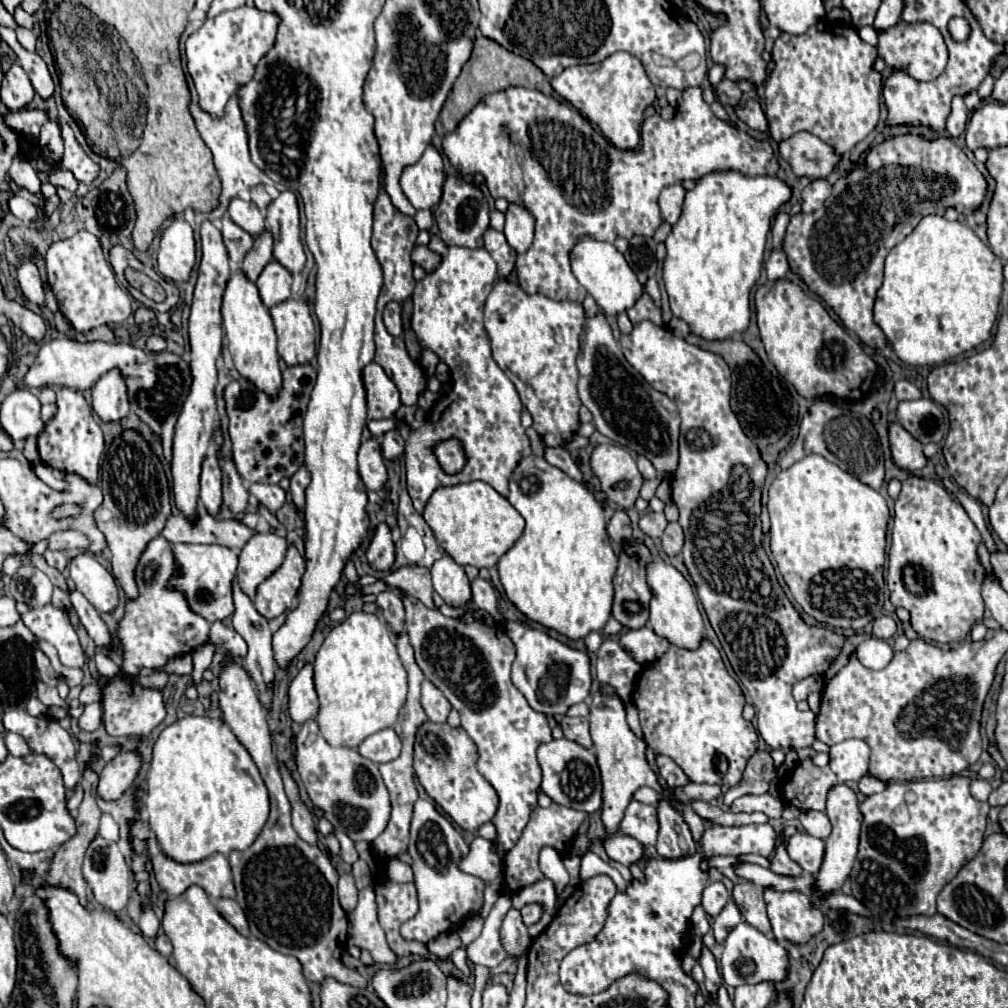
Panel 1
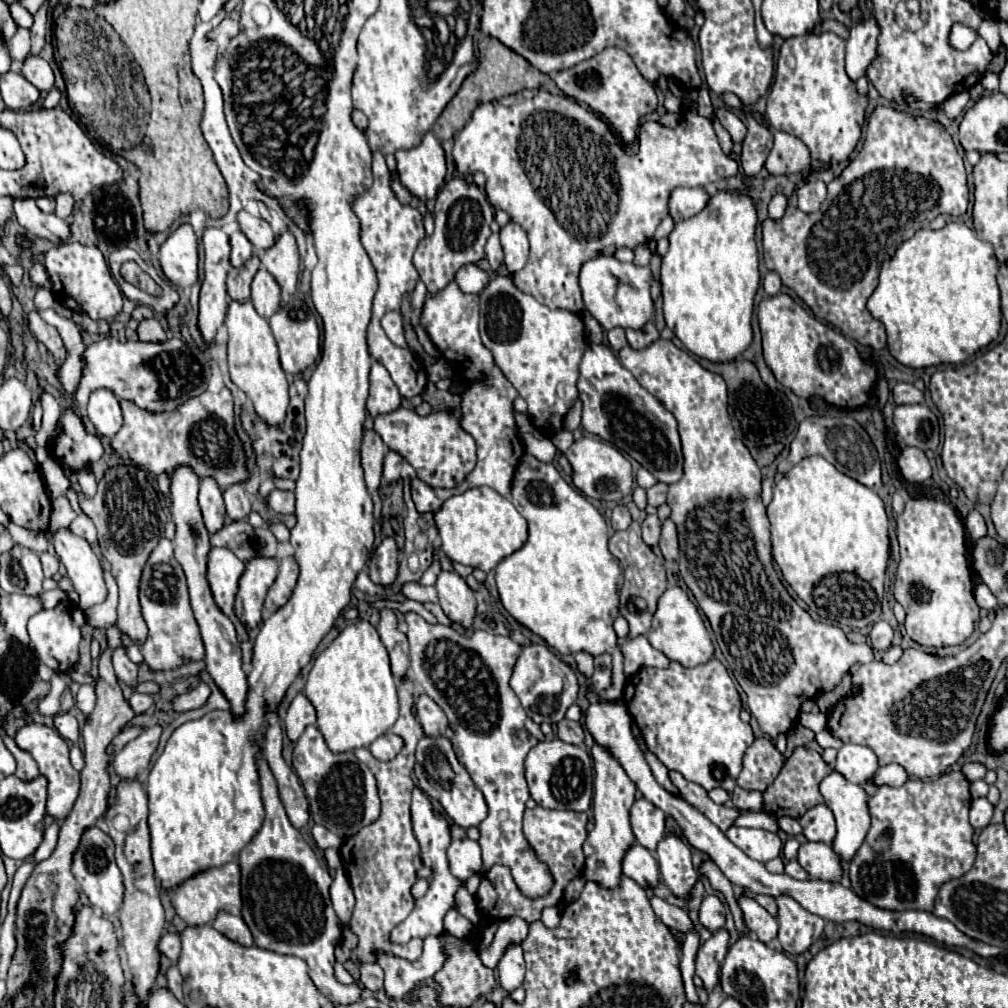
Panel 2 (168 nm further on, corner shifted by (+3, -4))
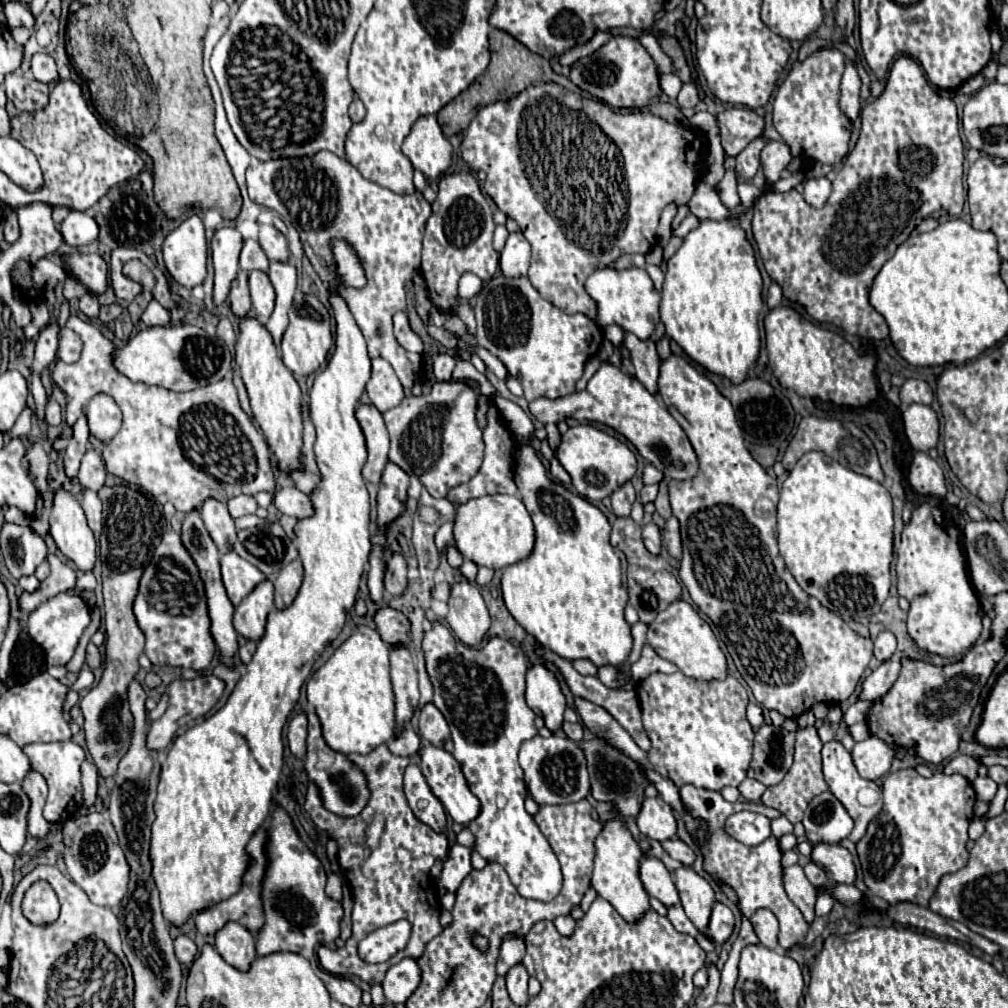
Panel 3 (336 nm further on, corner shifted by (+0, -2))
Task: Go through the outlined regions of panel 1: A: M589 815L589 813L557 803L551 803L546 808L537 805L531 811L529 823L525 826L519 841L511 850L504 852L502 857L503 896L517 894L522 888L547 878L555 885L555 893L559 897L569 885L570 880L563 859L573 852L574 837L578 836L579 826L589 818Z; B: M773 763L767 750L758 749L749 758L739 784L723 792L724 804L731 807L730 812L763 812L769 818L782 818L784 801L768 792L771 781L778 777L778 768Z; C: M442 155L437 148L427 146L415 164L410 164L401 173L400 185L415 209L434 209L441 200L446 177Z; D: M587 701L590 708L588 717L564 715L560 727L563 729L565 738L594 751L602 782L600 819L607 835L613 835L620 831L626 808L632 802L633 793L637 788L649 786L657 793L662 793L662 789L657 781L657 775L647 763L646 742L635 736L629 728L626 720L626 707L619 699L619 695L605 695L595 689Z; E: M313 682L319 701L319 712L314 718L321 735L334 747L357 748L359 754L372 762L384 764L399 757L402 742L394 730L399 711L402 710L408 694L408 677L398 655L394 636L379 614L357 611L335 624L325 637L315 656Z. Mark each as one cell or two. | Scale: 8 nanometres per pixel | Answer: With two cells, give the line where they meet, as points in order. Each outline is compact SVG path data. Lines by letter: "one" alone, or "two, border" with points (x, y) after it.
A: two, border (562, 859), (550, 846), (546, 846), (541, 851), (539, 868), (546, 877)
B: two, border (767, 792), (740, 795), (729, 805)
C: one
D: two, border (588, 717), (589, 733), (592, 748)
E: two, border (393, 727), (384, 727), (375, 731), (357, 748)

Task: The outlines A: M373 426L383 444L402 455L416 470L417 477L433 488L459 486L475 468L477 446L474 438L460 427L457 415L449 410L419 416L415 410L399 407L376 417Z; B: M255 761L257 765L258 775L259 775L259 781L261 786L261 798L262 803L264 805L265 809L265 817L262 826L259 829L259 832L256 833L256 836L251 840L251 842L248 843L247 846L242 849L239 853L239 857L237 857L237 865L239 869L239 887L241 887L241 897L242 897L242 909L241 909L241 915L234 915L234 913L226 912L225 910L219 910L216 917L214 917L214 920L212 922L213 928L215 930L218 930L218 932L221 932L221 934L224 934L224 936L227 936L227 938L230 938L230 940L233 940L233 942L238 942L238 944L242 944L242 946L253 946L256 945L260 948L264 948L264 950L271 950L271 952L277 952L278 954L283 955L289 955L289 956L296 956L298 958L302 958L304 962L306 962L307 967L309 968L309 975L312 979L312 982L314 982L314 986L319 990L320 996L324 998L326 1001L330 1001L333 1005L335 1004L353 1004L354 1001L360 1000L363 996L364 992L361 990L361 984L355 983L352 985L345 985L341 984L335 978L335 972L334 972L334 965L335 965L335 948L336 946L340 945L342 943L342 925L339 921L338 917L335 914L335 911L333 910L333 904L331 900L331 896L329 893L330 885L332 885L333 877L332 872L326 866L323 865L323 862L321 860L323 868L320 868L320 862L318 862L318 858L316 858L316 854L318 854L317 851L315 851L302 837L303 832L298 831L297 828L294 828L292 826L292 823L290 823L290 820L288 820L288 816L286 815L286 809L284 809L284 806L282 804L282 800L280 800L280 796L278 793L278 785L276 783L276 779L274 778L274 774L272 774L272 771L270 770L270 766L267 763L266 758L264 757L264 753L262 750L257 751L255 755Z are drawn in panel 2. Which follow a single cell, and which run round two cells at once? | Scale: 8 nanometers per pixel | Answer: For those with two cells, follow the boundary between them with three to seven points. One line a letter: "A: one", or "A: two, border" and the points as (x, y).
A: one
B: two, border (241, 915), (249, 929), (254, 944)

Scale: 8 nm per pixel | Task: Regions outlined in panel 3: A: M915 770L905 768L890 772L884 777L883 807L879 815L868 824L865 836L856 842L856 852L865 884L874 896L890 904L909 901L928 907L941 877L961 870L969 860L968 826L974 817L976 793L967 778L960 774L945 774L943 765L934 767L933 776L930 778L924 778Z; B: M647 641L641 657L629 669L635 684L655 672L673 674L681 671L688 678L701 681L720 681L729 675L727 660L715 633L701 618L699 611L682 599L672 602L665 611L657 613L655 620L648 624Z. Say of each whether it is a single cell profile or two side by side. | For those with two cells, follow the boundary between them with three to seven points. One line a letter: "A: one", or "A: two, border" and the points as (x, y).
A: one
B: two, border (648, 643), (661, 657), (670, 661), (678, 670)

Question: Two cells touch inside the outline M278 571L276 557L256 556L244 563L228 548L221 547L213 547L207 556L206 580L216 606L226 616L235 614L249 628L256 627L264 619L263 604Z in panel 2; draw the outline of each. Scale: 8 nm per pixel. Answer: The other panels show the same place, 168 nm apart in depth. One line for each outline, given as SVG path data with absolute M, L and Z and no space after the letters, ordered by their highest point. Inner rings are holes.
M213 547L207 556L206 580L211 596L226 616L233 616L238 581L244 573L245 563L228 548Z
M256 556L247 560L238 581L234 612L243 624L256 627L263 619L263 604L279 571L276 557Z

